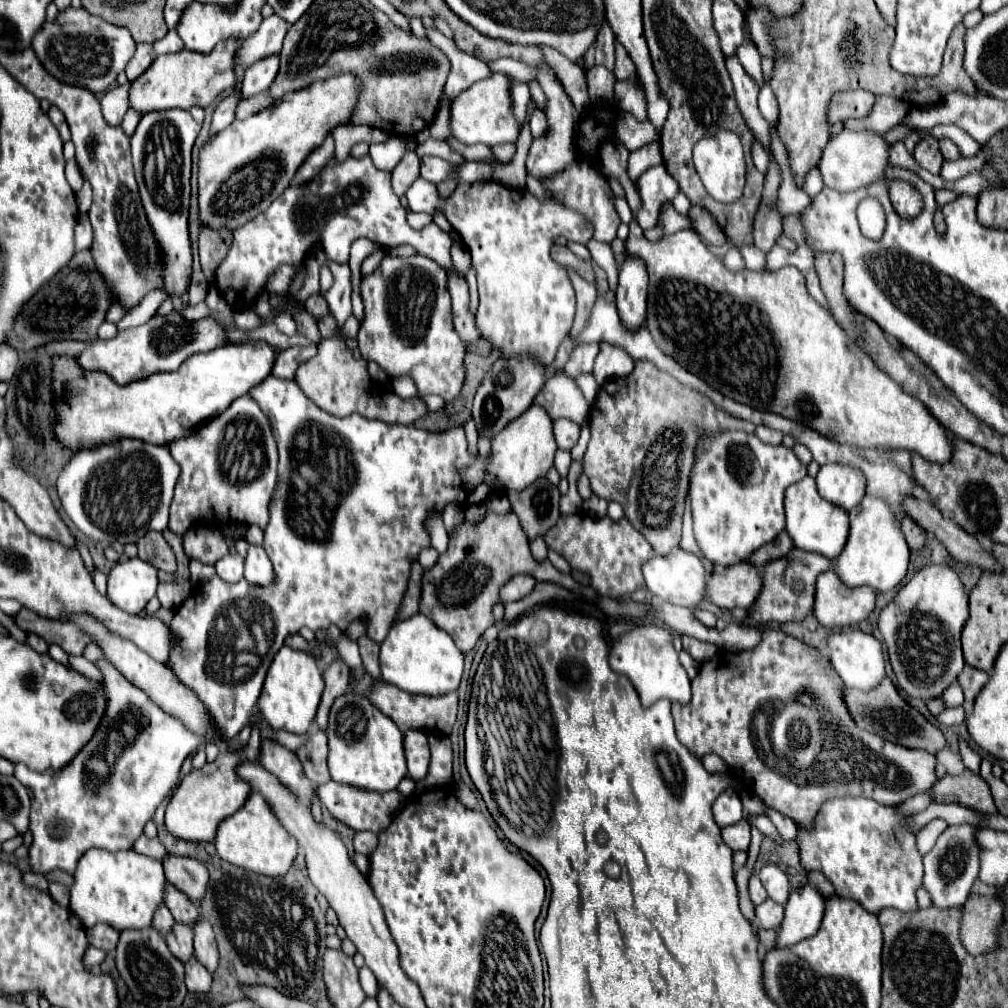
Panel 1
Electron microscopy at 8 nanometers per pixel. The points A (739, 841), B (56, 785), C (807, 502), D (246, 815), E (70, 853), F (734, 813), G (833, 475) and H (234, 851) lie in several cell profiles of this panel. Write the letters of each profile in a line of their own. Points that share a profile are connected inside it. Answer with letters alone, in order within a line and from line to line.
A
B E
C
D H
F
G

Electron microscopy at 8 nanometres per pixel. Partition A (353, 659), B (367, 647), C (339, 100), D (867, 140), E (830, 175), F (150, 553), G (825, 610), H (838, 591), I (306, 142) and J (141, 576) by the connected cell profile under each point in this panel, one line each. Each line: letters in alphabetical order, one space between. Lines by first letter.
A
B
C I
D E
F
G H
J

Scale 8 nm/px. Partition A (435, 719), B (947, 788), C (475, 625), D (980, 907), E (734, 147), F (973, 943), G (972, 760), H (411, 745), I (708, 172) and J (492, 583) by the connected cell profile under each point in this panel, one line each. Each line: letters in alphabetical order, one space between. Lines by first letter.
A
B
C J
D F
E I
G
H

